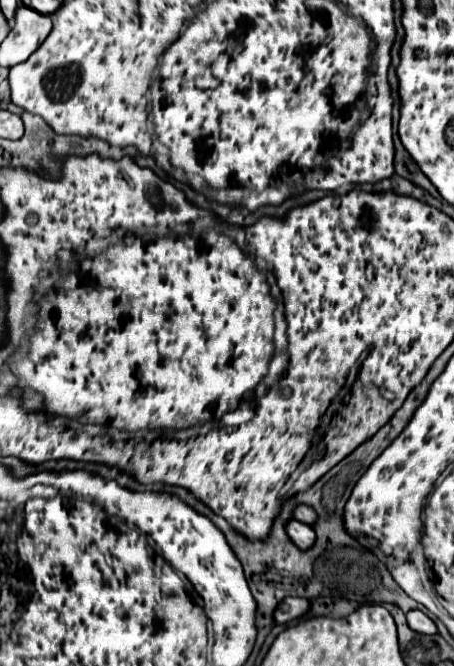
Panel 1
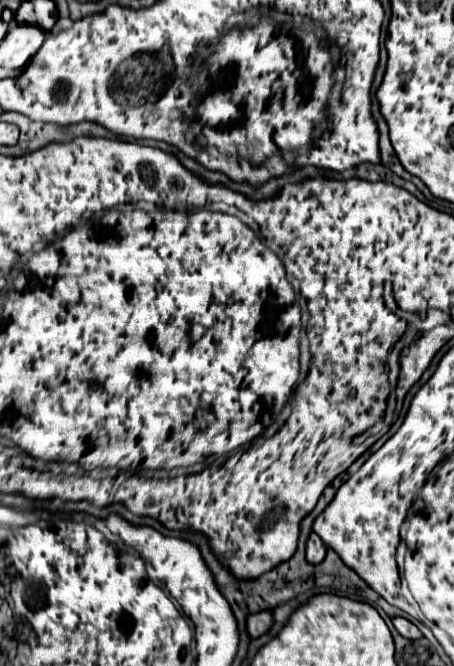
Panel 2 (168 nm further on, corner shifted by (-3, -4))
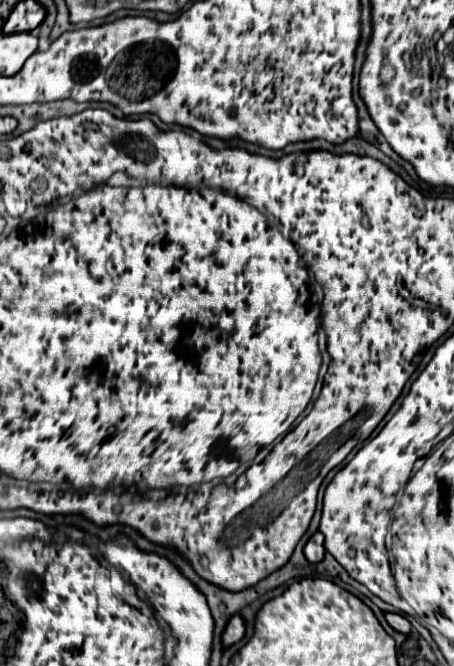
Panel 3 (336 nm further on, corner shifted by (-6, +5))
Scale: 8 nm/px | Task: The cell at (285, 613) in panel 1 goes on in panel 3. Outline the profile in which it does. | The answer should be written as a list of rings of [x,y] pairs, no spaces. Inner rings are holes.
[[[233,616],[233,618],[229,620],[229,624],[225,626],[225,632],[221,634],[221,644],[223,644],[223,648],[229,648],[231,644],[239,642],[239,640],[243,638],[243,634],[245,634],[243,618],[241,618],[241,616]]]

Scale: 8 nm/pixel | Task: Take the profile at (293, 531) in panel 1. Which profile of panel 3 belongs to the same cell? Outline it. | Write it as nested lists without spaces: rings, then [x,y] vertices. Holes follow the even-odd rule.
[[[315,532],[309,542],[305,544],[305,556],[311,564],[315,562],[321,562],[323,556],[325,556],[325,548],[323,548],[323,534],[321,532]]]

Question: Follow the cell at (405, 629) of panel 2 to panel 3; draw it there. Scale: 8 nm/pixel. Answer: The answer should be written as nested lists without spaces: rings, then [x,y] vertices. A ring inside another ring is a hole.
[[[385,614],[385,620],[393,630],[397,630],[401,634],[409,634],[409,630],[411,630],[409,620],[405,616],[401,616],[401,614]]]

